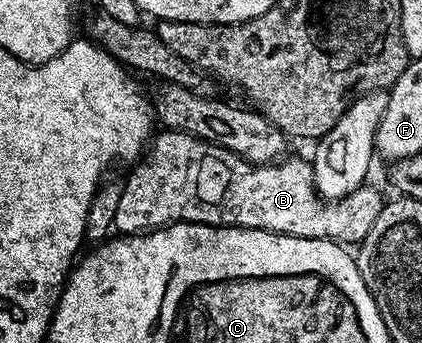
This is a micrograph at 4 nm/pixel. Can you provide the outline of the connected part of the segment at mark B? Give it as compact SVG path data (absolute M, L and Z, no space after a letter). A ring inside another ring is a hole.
M163 129L160 132L150 140L141 161L128 170L132 171L123 183L114 225L114 230L123 235L146 233L156 227L167 227L170 223L208 223L214 227L248 227L276 231L279 235L334 239L344 245L358 245L369 229L373 229L373 221L377 221L385 202L384 196L379 196L371 185L358 187L344 199L324 201L315 189L315 169L308 160L306 163L303 159L287 157L282 161L256 165L229 149L207 143L184 131Z

